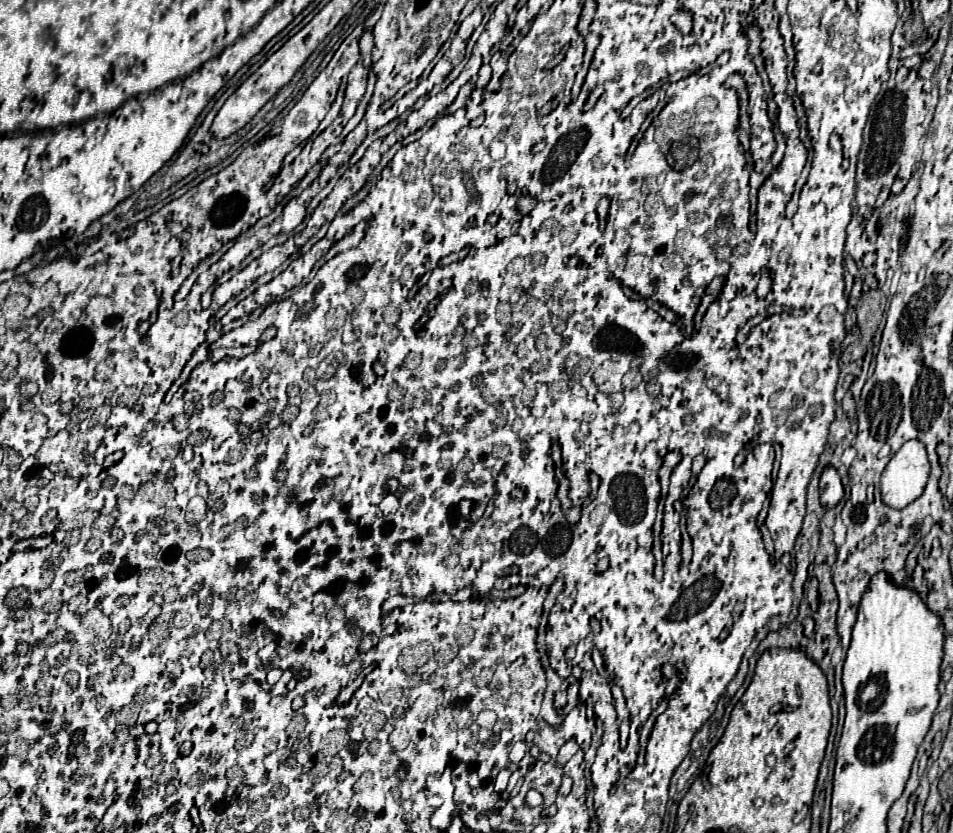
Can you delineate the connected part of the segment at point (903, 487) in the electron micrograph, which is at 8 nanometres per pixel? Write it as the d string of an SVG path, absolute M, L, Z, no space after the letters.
M908 440L882 472L882 500L892 508L906 508L924 492L928 474L930 462L924 444Z

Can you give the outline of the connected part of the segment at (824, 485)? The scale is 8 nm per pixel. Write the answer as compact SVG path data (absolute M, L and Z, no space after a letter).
M826 468L820 478L820 502L824 508L834 508L844 498L844 486L836 468Z

